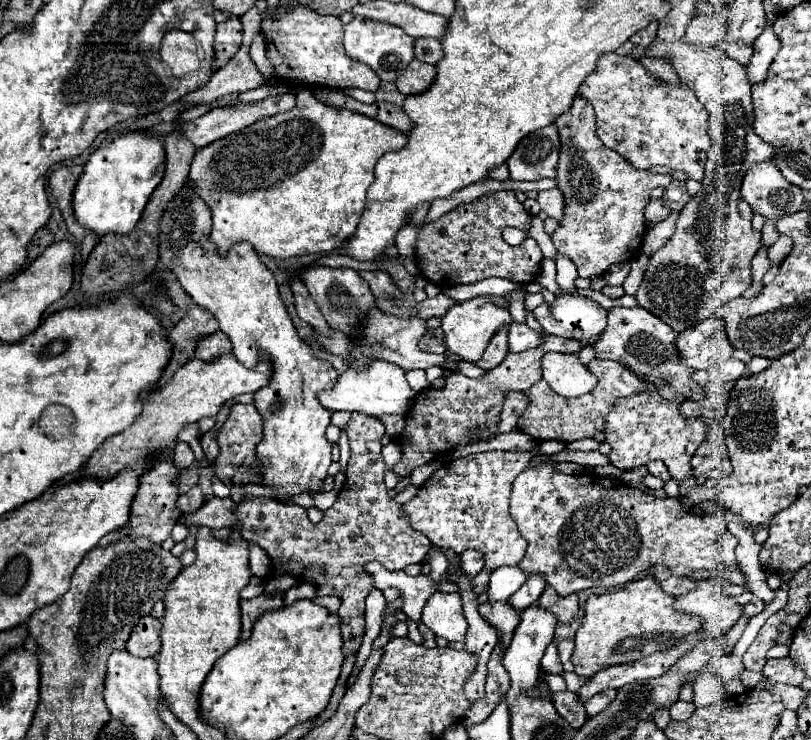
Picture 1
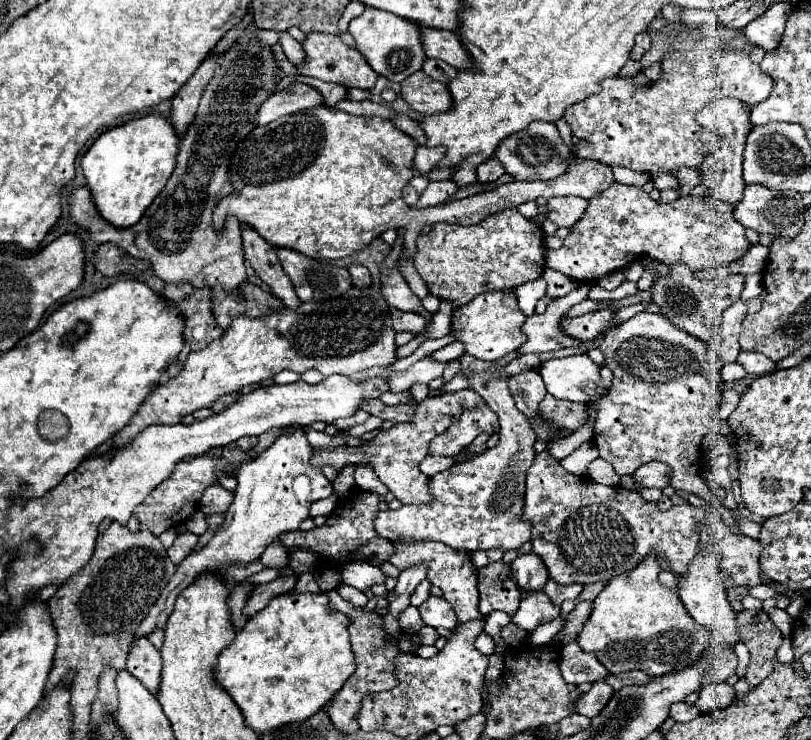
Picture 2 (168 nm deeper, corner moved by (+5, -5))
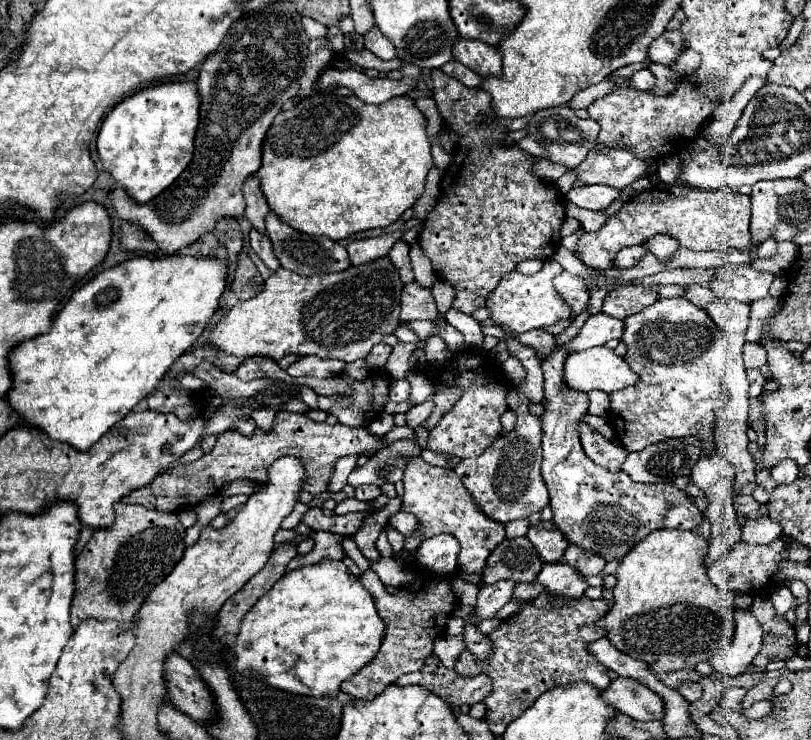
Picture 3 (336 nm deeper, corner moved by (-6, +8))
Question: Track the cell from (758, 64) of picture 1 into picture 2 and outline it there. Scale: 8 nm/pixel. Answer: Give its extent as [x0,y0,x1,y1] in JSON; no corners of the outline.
[744,3,792,53]

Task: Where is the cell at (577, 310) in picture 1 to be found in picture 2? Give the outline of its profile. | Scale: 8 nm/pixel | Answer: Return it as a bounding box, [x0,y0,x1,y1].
[560,311,614,341]

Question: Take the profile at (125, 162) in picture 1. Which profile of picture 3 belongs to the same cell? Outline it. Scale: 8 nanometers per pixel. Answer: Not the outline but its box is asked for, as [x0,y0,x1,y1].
[97,82,199,202]

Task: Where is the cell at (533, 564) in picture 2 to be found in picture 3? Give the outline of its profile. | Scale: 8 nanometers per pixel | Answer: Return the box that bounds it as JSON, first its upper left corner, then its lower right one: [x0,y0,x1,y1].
[527,520,569,562]

